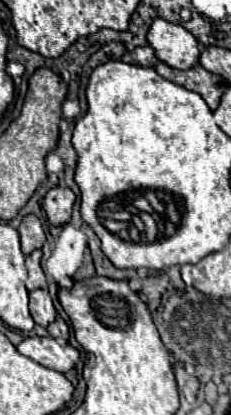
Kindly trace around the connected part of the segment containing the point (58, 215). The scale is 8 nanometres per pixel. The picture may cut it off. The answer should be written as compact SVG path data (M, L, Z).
M64 186L50 188L44 196L44 210L46 210L50 224L54 224L54 226L66 224L72 214L74 200L76 200L76 196L70 188L64 188Z

